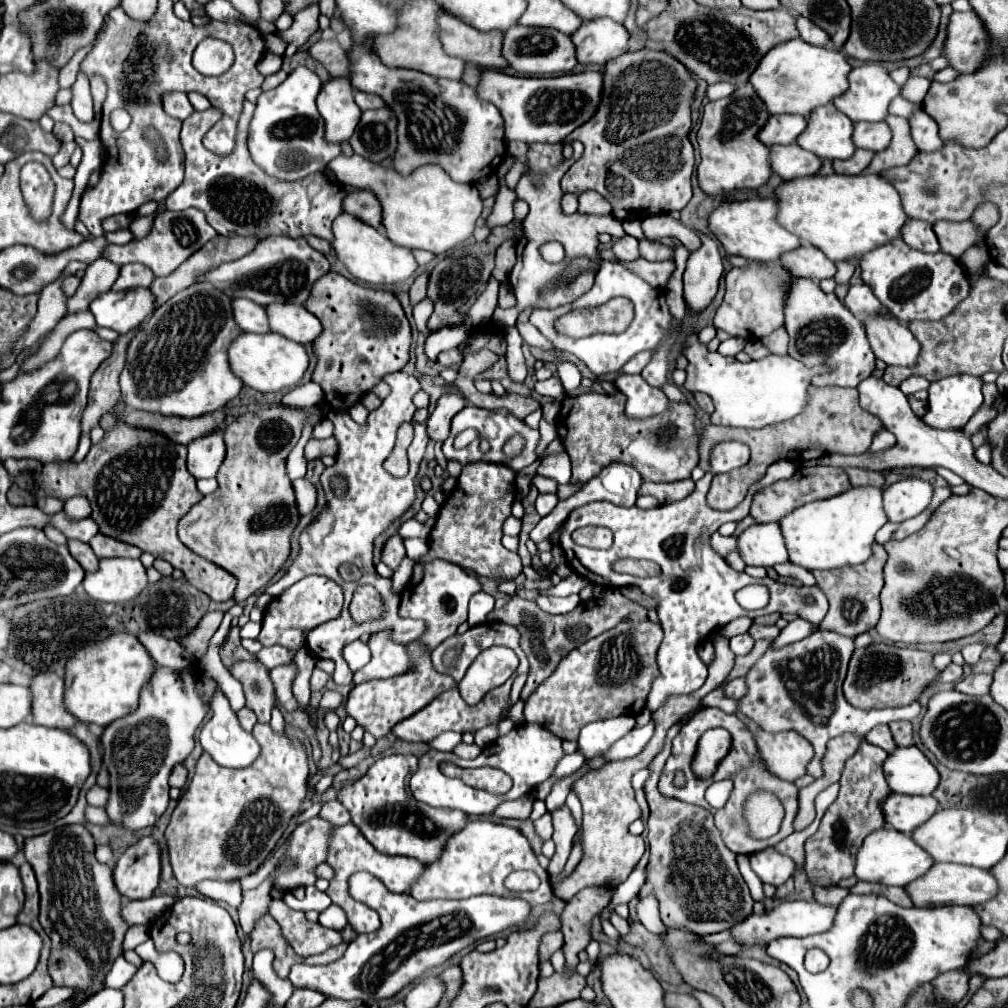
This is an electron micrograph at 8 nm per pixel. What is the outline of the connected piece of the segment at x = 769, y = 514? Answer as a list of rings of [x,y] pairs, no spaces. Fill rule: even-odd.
[[[810,466],[810,468],[798,468],[798,472],[788,478],[788,480],[778,480],[772,486],[760,490],[754,496],[750,514],[754,516],[754,520],[758,524],[766,524],[766,522],[780,522],[782,516],[790,514],[794,508],[804,506],[808,502],[814,500],[822,500],[822,498],[832,498],[844,490],[850,488],[848,476],[844,472],[844,468],[832,468],[832,466]]]

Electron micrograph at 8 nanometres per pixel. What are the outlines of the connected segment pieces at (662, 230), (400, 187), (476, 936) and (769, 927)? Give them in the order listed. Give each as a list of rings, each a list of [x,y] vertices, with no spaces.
[[[658,214],[658,216],[648,216],[642,222],[644,234],[648,240],[658,240],[658,238],[666,238],[666,236],[674,236],[678,238],[688,250],[698,248],[698,238],[694,236],[694,232],[690,232],[680,220],[674,220],[666,214]]]
[[[358,154],[336,156],[328,170],[334,178],[352,188],[372,188],[378,196],[384,212],[384,228],[388,238],[410,250],[430,250],[434,254],[444,254],[450,248],[466,242],[476,228],[476,220],[482,214],[482,198],[474,184],[454,182],[442,168],[426,164],[410,176],[400,176],[392,168],[384,170],[380,164],[374,164]]]
[[[368,872],[350,876],[350,894],[374,908],[380,914],[382,928],[378,932],[360,934],[350,942],[346,954],[326,966],[294,964],[290,980],[296,988],[314,988],[328,998],[342,1000],[380,1000],[392,998],[404,986],[408,986],[422,972],[444,964],[450,956],[472,946],[474,942],[496,936],[504,930],[514,930],[520,924],[528,924],[532,906],[522,898],[502,896],[474,896],[466,900],[414,900],[410,894],[394,894],[384,888],[380,880]]]
[[[816,900],[812,902],[782,902],[780,906],[776,906],[772,912],[764,912],[764,914],[752,914],[748,916],[744,922],[740,922],[738,926],[732,928],[734,932],[734,940],[748,944],[748,946],[756,946],[756,944],[768,944],[774,938],[780,936],[810,936],[810,934],[818,934],[818,932],[826,932],[832,928],[834,924],[834,916],[836,916],[838,906],[834,904],[820,904]]]

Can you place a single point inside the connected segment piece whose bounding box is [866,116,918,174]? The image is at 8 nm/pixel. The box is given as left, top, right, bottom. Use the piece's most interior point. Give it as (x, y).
(901, 150)

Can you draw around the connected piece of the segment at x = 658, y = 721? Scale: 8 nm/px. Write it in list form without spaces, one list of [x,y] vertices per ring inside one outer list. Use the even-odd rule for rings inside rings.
[[[718,634],[712,636],[714,638],[714,660],[708,666],[708,678],[704,682],[704,686],[688,696],[672,696],[660,710],[656,710],[652,714],[652,720],[656,724],[654,736],[648,742],[648,746],[634,758],[626,758],[626,760],[614,760],[608,762],[602,770],[598,772],[588,772],[582,778],[578,778],[570,790],[578,796],[578,800],[582,802],[582,810],[584,810],[584,818],[582,818],[582,846],[584,846],[584,854],[580,864],[576,866],[576,870],[564,878],[560,882],[560,886],[556,888],[556,896],[562,900],[572,900],[582,888],[588,886],[612,886],[612,884],[622,884],[630,872],[634,870],[636,862],[642,858],[644,854],[644,840],[638,836],[632,836],[628,826],[640,818],[640,806],[636,804],[634,798],[634,788],[632,788],[632,776],[646,768],[654,756],[662,750],[664,744],[664,736],[670,730],[672,724],[676,724],[678,720],[682,720],[682,716],[696,712],[698,708],[702,708],[702,698],[712,692],[716,686],[724,684],[728,672],[734,666],[734,652],[730,652],[728,640],[720,638]]]

